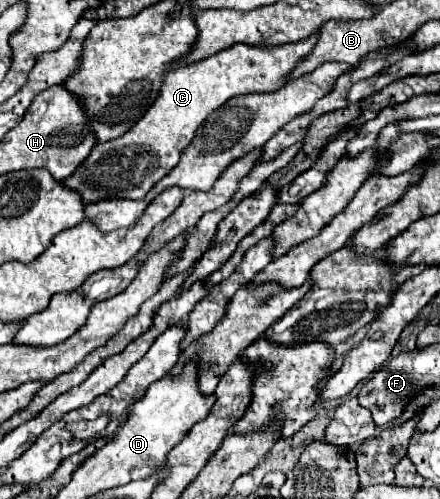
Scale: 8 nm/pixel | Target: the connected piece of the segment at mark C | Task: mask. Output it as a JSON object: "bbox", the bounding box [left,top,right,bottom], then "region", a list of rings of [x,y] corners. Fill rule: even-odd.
{"bbox":[64,32,318,204],"region":[[[318,32],[306,40],[282,46],[234,44],[210,58],[170,70],[150,110],[124,136],[110,142],[98,142],[86,162],[64,184],[80,192],[84,204],[106,198],[142,200],[146,192],[178,164],[182,150],[192,142],[196,128],[208,114],[234,94],[274,92],[282,88],[288,74],[312,52],[316,42]]]}

